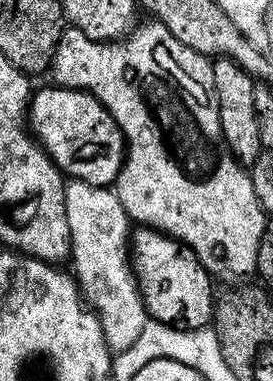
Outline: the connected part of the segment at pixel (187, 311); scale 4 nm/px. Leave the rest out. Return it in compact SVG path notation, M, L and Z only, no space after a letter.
M139 226L131 236L131 265L145 304L146 315L152 321L174 325L181 320L183 322L180 323L186 324L188 329L204 329L210 325L215 304L215 293L213 294L211 286L213 278L189 246L152 227Z

